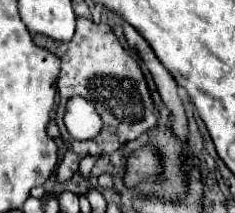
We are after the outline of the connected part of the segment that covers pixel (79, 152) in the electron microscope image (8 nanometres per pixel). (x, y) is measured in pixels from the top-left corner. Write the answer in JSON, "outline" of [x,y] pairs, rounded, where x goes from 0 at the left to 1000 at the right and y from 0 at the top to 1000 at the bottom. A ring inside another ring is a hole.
{"outline":[[[332,80],[332,117],[323,117],[323,164],[306,174],[306,192],[289,202],[255,202],[255,192],[221,192],[213,174],[170,174],[145,164],[145,202],[213,249],[230,249],[264,315],[255,315],[255,352],[238,371],[247,399],[247,437],[255,437],[255,474],[247,474],[247,521],[238,521],[238,577],[255,596],[255,634],[281,671],[298,671],[289,718],[272,728],[238,822],[247,850],[289,850],[323,803],[332,803],[332,765],[357,728],[434,728],[434,718],[485,718],[519,671],[545,671],[562,653],[579,653],[587,634],[621,624],[630,606],[664,596],[672,549],[664,549],[664,493],[647,474],[647,446],[630,427],[613,343],[596,324],[596,305],[579,296],[579,277],[528,239],[528,221],[511,211],[502,174],[485,164],[485,146],[443,117],[443,108],[391,108],[383,89]],[[315,446],[349,446],[374,474],[400,484],[400,502],[417,512],[417,531],[443,559],[443,596],[426,615],[417,643],[383,653],[383,662],[315,662],[264,568],[272,540],[272,502],[281,474]]]}

